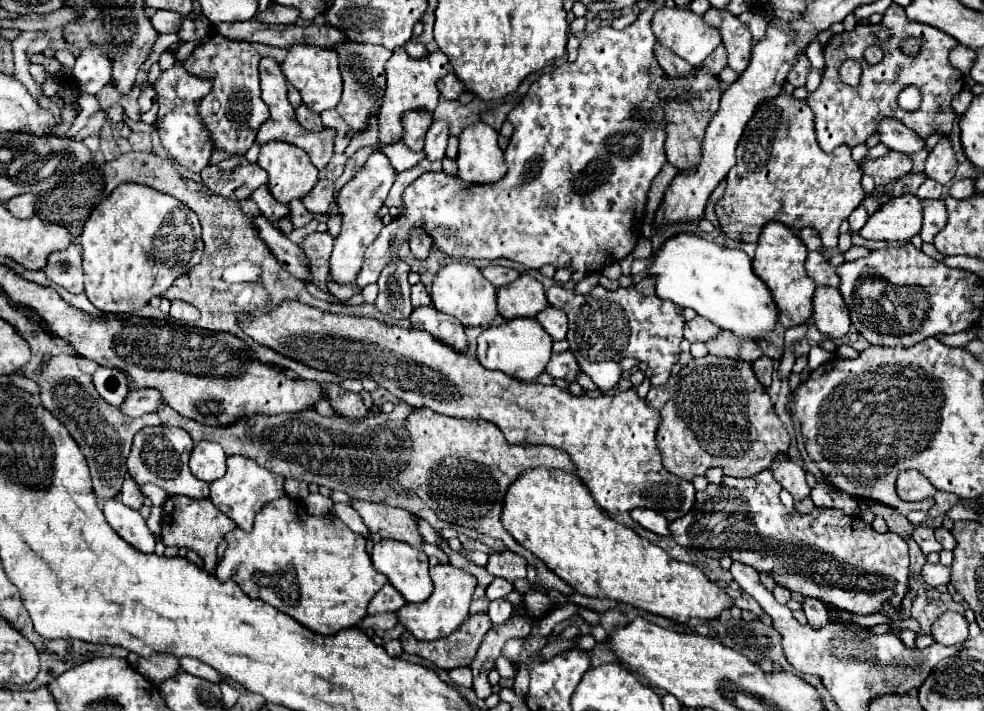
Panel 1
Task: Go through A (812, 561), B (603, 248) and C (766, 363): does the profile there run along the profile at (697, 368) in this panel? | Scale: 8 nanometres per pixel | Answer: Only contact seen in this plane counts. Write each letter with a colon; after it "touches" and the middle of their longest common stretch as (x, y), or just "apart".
A: touches (745, 477)
B: apart
C: touches (757, 378)

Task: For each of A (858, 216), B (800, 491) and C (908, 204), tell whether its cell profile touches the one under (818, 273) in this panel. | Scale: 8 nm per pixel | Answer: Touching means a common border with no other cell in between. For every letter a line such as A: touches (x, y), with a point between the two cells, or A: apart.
A: apart
B: apart
C: apart

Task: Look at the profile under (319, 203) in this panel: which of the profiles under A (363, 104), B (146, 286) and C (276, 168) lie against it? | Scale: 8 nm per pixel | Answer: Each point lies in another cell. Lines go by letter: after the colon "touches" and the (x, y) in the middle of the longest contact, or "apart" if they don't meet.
A: apart
B: apart
C: touches (310, 190)

